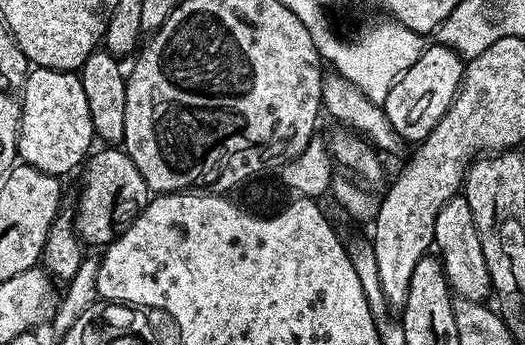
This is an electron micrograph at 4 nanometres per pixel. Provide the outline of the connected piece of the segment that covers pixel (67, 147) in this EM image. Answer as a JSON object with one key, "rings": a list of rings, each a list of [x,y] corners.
{"rings":[[[33,68],[24,78],[20,99],[20,130],[16,136],[19,160],[38,171],[63,178],[64,173],[79,170],[85,164],[93,148],[92,141],[90,103],[86,103],[86,91],[82,91],[79,76],[72,71]]]}

